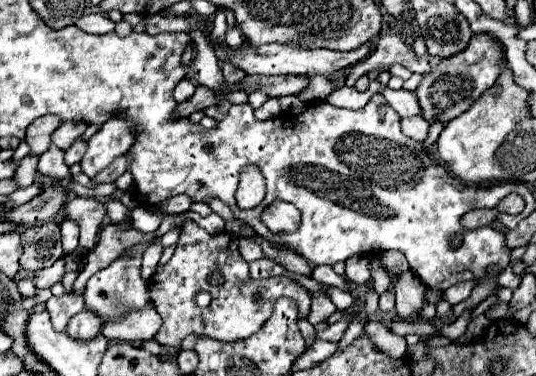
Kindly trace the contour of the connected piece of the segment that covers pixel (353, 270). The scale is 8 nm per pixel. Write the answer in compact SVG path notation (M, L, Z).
M365 256L349 258L349 260L347 260L345 276L349 278L349 282L355 282L357 286L363 286L363 284L371 278L371 272L369 272L369 260L367 260Z

